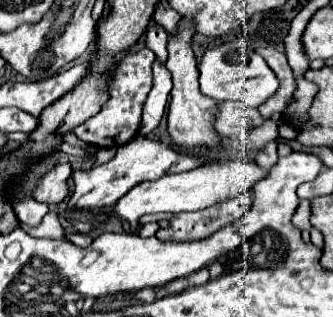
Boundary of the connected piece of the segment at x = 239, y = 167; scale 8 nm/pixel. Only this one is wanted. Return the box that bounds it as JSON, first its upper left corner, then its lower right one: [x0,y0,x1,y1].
[113,157,267,225]

